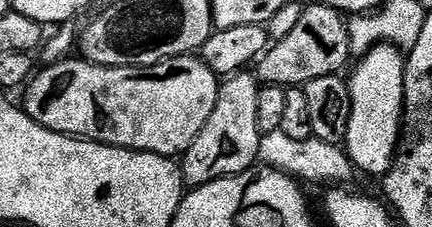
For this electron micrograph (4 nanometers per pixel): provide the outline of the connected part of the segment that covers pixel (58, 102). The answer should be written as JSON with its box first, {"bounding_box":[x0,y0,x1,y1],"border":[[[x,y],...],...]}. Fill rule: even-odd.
{"bounding_box":[23,54,219,158],"border":[[[184,54],[163,60],[154,66],[97,66],[77,56],[59,62],[50,62],[38,69],[24,87],[23,109],[35,124],[51,132],[67,134],[70,138],[83,138],[101,142],[105,146],[118,146],[128,150],[142,150],[164,158],[184,155],[187,148],[203,132],[217,99],[219,76],[207,68],[200,57]]]}

